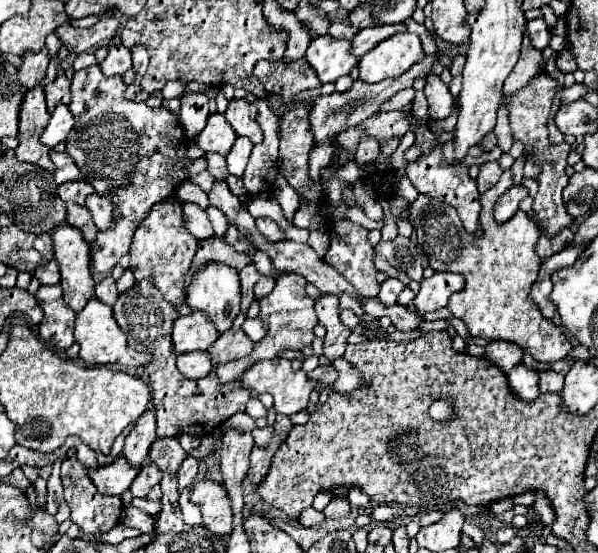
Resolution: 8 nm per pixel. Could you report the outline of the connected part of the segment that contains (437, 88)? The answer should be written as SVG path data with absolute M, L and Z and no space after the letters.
M428 74L426 76L426 86L424 86L424 94L428 98L428 110L430 110L430 118L432 120L440 120L440 118L446 118L456 100L454 96L450 94L448 86L440 80L440 76L436 74Z

